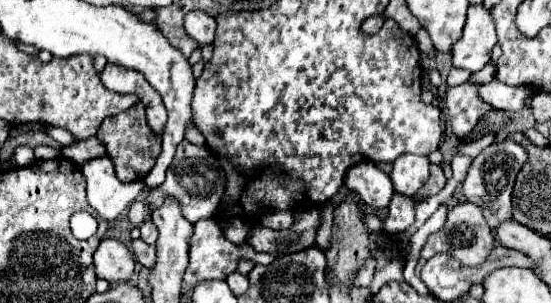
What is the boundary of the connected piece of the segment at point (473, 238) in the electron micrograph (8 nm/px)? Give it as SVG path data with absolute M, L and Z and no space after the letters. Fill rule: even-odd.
M466 201L466 203L456 205L452 211L448 211L448 219L446 219L444 227L428 237L428 241L422 249L422 259L426 261L426 259L434 257L436 253L446 253L446 255L458 259L462 265L480 265L490 255L492 247L494 247L494 235L492 235L488 223L484 221L484 217L480 215L480 207Z

